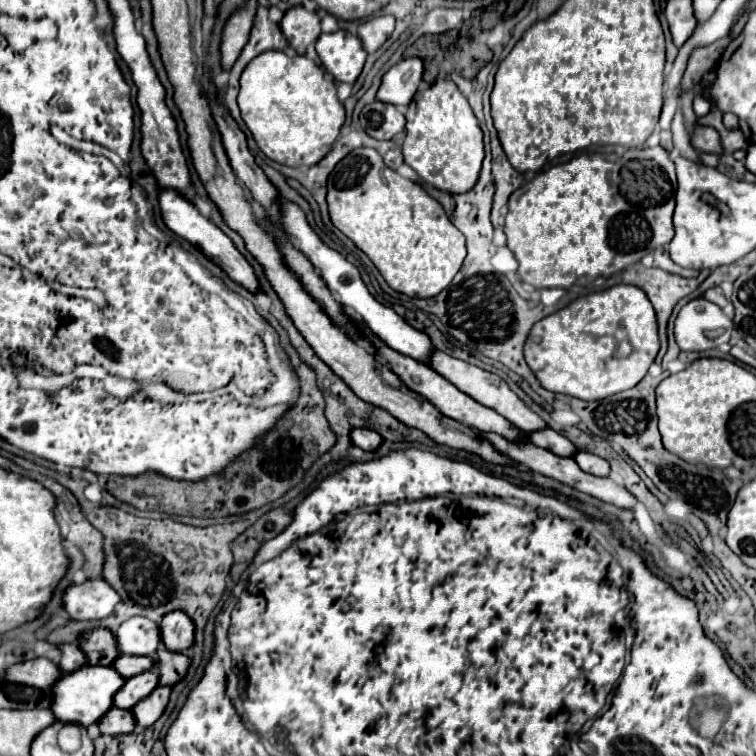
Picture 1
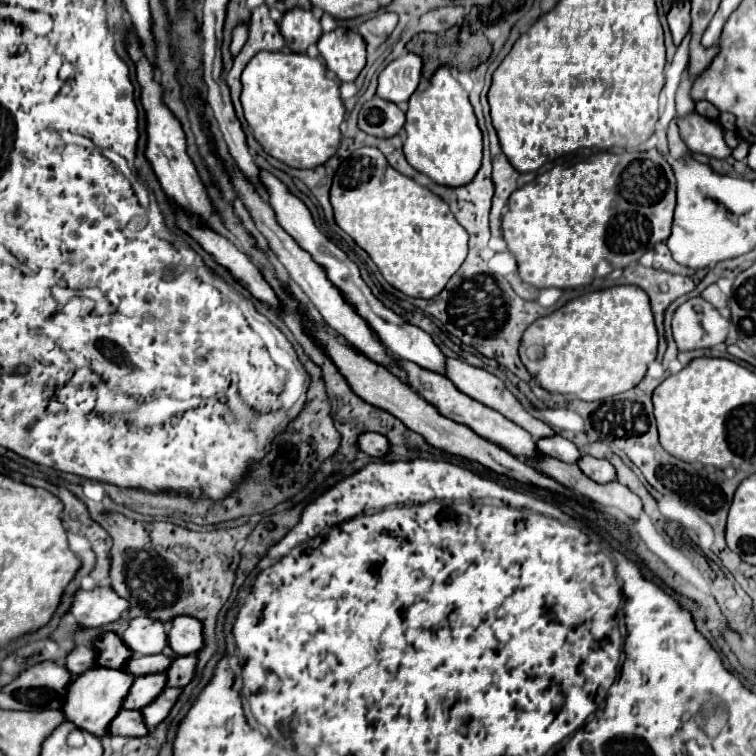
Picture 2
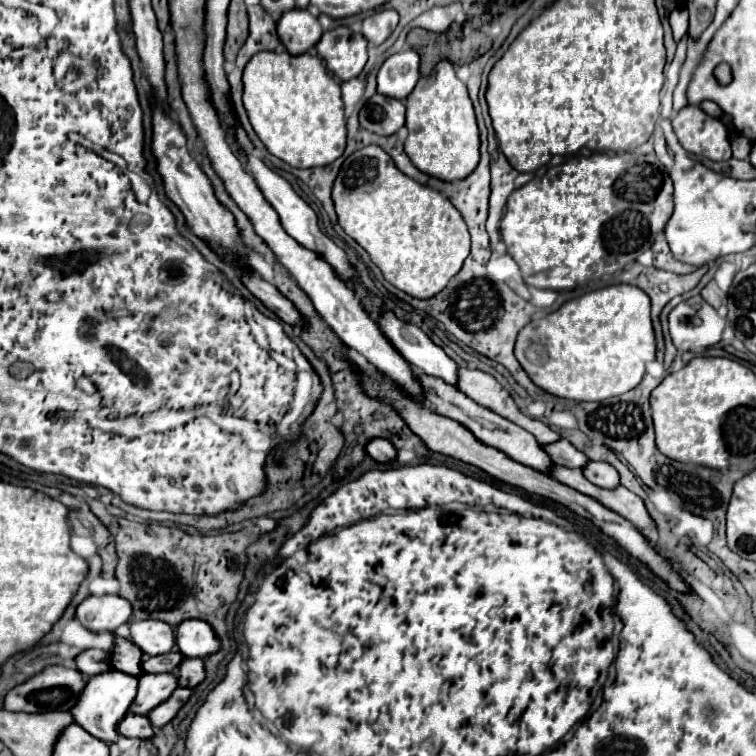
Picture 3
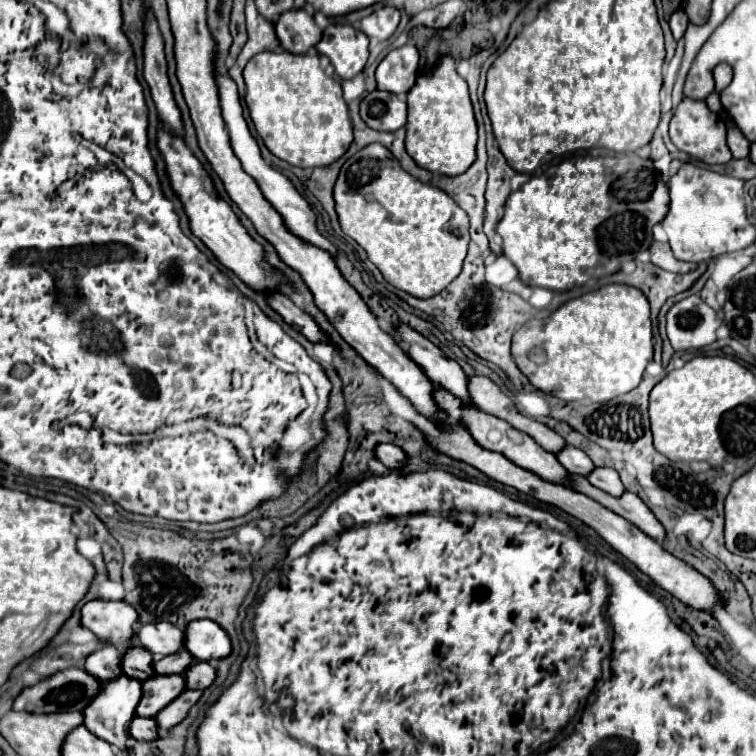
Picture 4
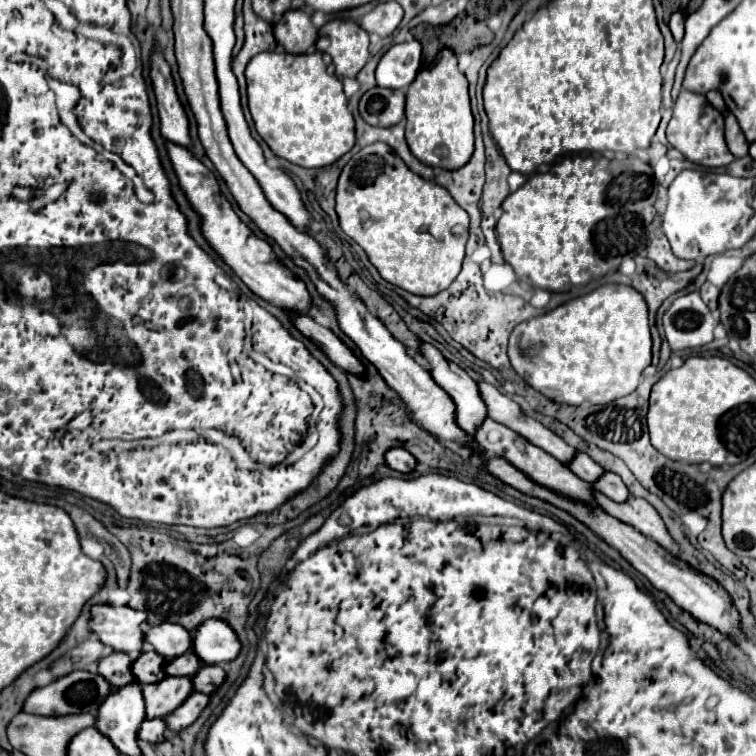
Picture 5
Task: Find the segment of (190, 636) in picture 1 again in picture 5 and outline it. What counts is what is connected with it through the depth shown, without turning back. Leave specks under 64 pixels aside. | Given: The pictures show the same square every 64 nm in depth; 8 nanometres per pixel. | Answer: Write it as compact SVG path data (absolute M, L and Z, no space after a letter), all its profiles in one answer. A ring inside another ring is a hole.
M206 620L194 634L194 650L204 664L222 664L238 658L242 644L234 628L224 620Z

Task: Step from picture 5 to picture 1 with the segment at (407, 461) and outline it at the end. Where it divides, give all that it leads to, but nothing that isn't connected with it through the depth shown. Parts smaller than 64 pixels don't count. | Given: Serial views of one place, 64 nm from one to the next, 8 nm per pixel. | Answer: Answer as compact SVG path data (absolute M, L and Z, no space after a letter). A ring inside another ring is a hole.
M356 428L356 432L352 432L352 442L354 442L354 446L358 446L366 452L374 452L376 448L380 448L382 436L368 428Z

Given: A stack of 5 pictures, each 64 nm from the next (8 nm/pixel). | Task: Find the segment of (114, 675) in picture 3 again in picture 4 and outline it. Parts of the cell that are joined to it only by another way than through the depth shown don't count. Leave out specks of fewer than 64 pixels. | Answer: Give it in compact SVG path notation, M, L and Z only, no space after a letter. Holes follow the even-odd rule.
M120 676L120 680L104 682L104 692L100 692L100 696L92 700L92 706L84 710L84 724L88 726L90 732L110 742L114 748L130 750L128 748L128 740L130 740L128 728L130 728L130 722L136 718L136 708L140 704L140 698L142 698L142 684L138 680Z

